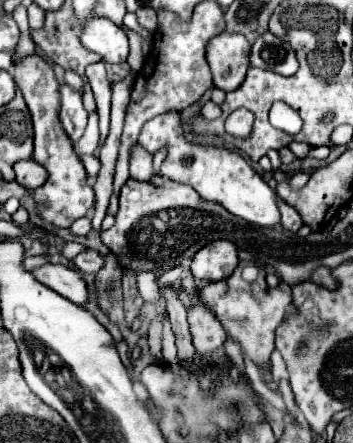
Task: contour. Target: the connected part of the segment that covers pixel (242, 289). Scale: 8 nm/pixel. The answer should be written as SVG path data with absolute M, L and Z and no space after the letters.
M240 262L240 266L226 280L198 284L198 290L196 290L194 296L180 290L180 300L184 302L186 308L204 306L206 310L212 310L216 314L216 318L220 320L220 324L226 328L226 334L232 340L236 340L242 346L244 354L250 356L250 360L260 368L266 386L270 390L278 392L278 384L272 378L270 354L274 352L276 328L282 324L286 308L292 304L292 294L290 294L288 284L284 284L284 282L278 288L268 288L268 284L264 280L266 272L262 268L260 268L258 278L254 282L246 282L242 278L242 268L244 268L244 262Z

